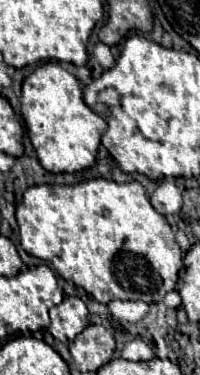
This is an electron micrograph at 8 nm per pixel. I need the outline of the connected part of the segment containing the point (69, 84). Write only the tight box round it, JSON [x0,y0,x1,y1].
[21,63,107,173]

